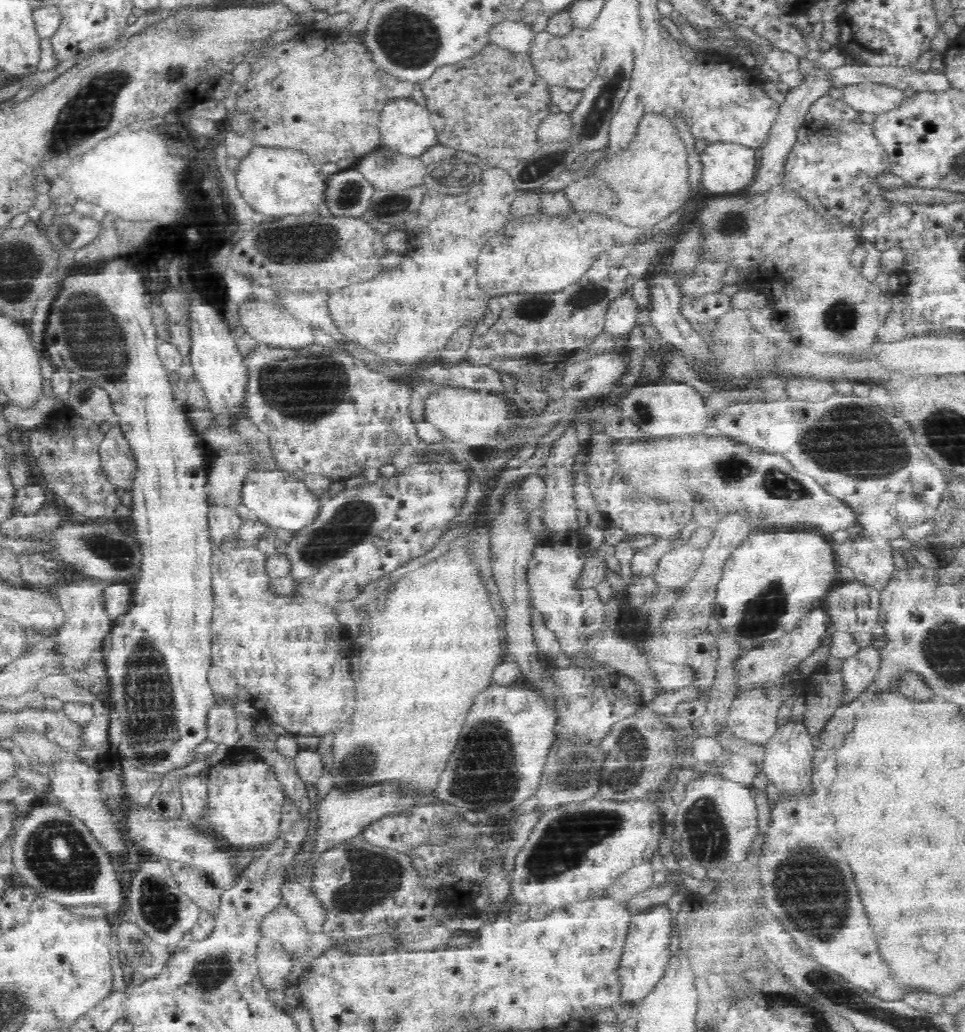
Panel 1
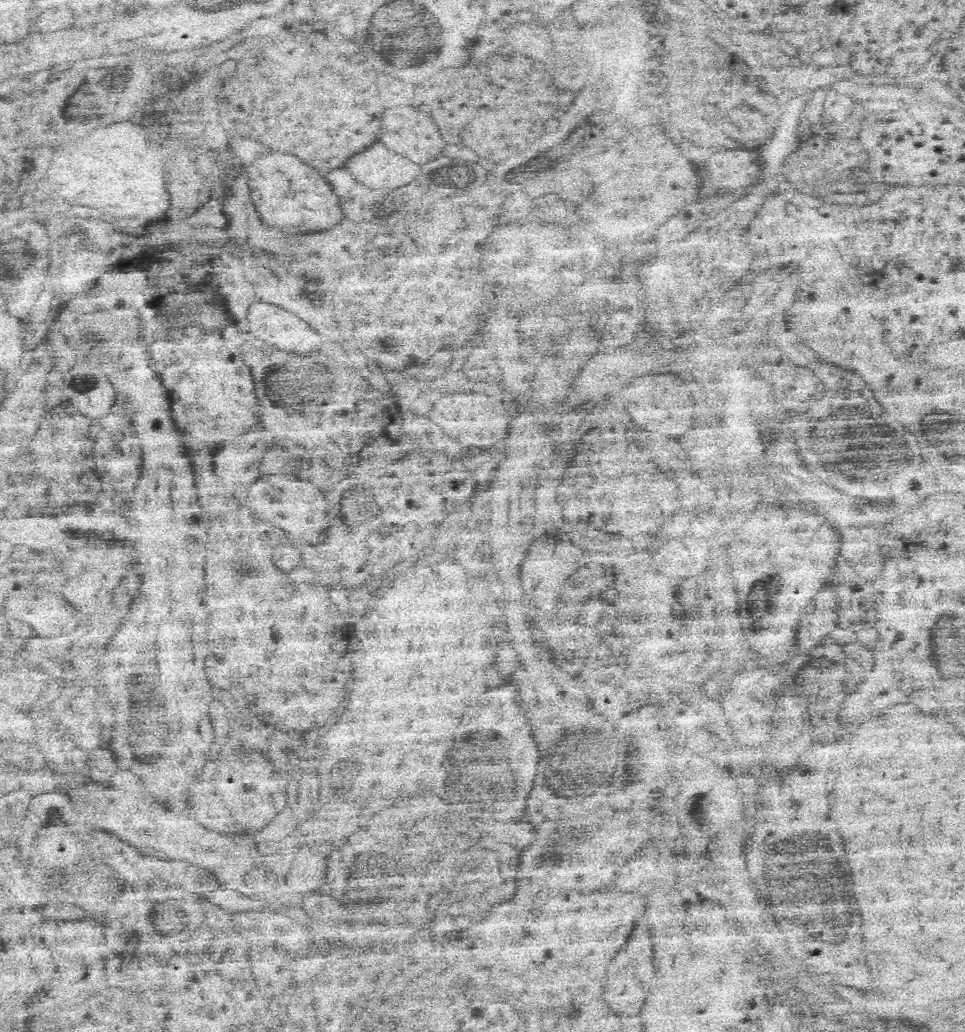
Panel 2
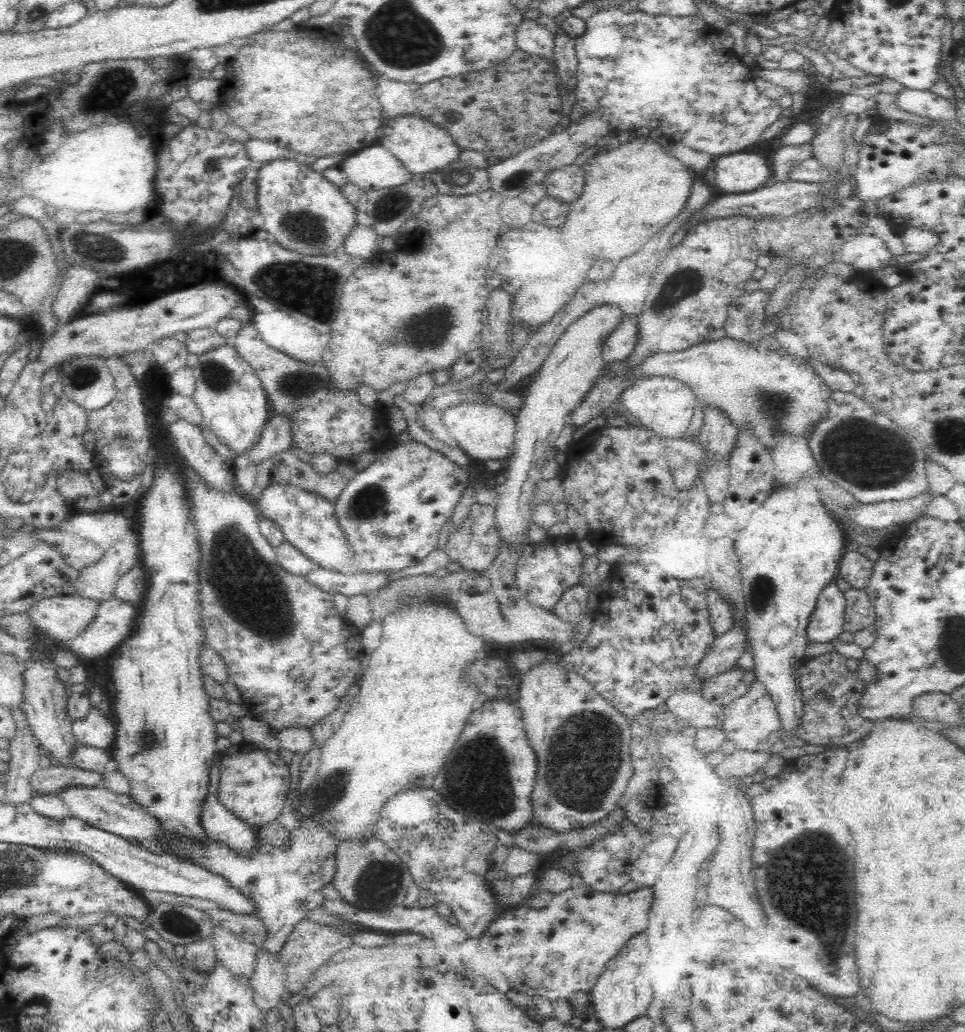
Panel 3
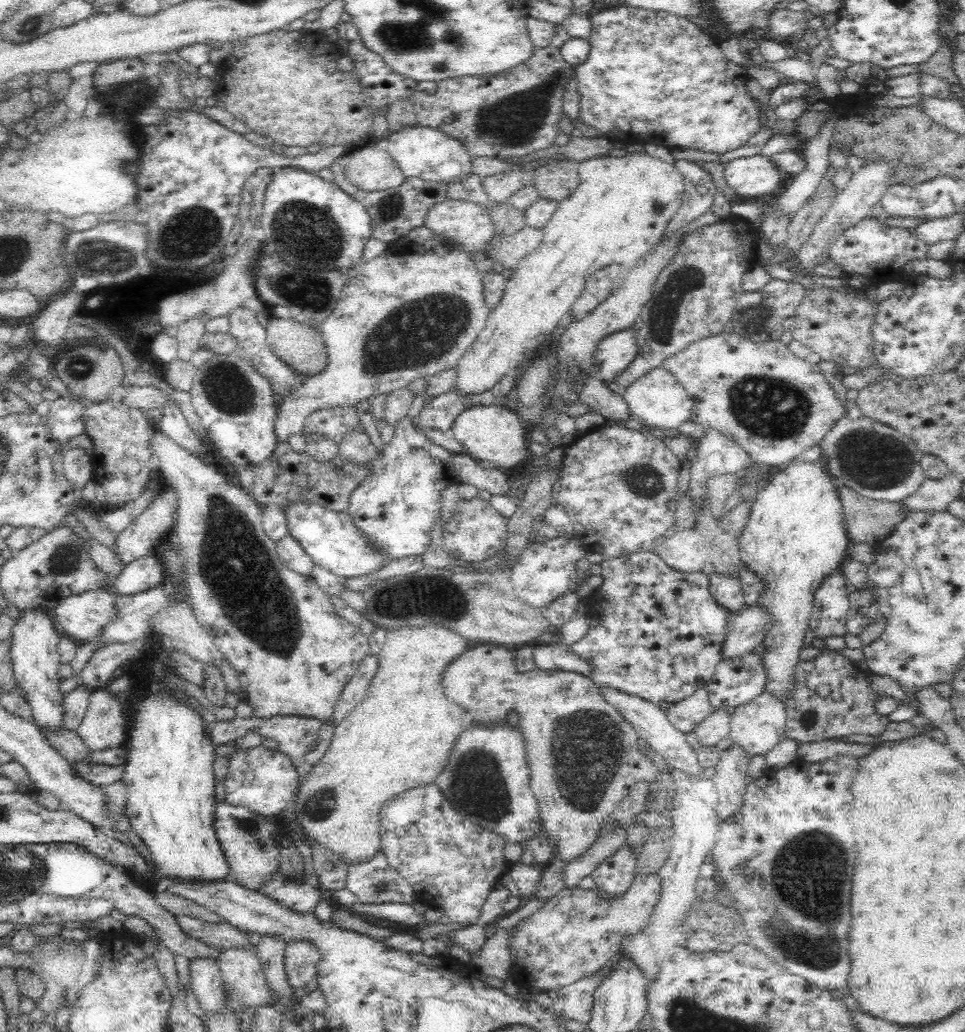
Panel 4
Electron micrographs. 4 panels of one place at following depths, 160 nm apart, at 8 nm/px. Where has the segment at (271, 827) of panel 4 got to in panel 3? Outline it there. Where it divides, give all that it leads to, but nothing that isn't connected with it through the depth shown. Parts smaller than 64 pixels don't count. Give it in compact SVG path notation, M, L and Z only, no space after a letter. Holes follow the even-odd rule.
M209 790L202 798L202 806L198 810L198 821L207 838L229 846L238 854L250 854L250 850L258 841L257 828L234 818L234 814L226 810L213 790Z

